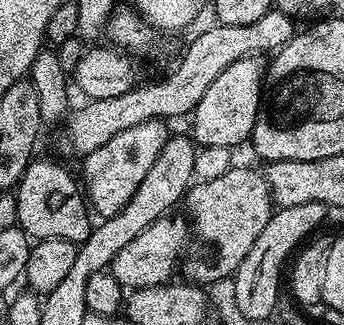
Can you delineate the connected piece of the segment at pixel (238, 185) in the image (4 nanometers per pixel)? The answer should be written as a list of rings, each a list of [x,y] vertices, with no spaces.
[[[232,166],[220,174],[220,178],[212,178],[212,182],[197,181],[184,197],[193,235],[197,239],[199,236],[202,240],[218,240],[218,256],[214,252],[198,252],[195,256],[185,257],[185,279],[199,286],[212,286],[217,280],[233,277],[272,215],[270,187],[265,175],[261,171],[238,167]]]

